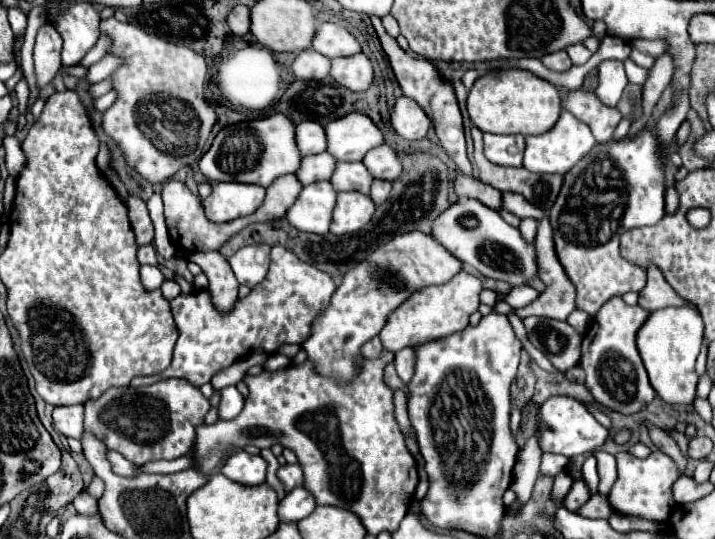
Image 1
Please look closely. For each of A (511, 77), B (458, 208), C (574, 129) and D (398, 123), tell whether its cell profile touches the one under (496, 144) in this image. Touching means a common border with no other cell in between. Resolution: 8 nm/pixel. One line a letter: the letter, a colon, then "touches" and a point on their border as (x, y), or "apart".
A: touches (504, 134)
B: apart
C: touches (523, 151)
D: apart

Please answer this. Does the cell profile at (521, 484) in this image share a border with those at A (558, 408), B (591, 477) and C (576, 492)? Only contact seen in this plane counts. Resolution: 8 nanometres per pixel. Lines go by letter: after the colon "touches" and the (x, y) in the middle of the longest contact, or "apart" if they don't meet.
A: touches (538, 442)
B: apart
C: apart

